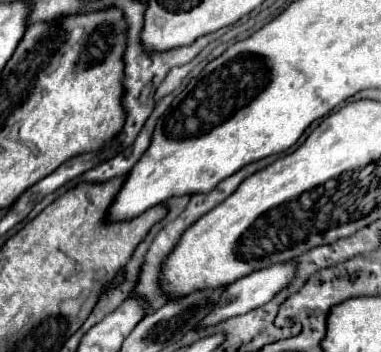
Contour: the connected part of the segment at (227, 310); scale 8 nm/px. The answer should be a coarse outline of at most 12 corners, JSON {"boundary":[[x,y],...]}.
{"boundary":[[295,259],[237,279],[199,327],[271,301],[297,273]]}

